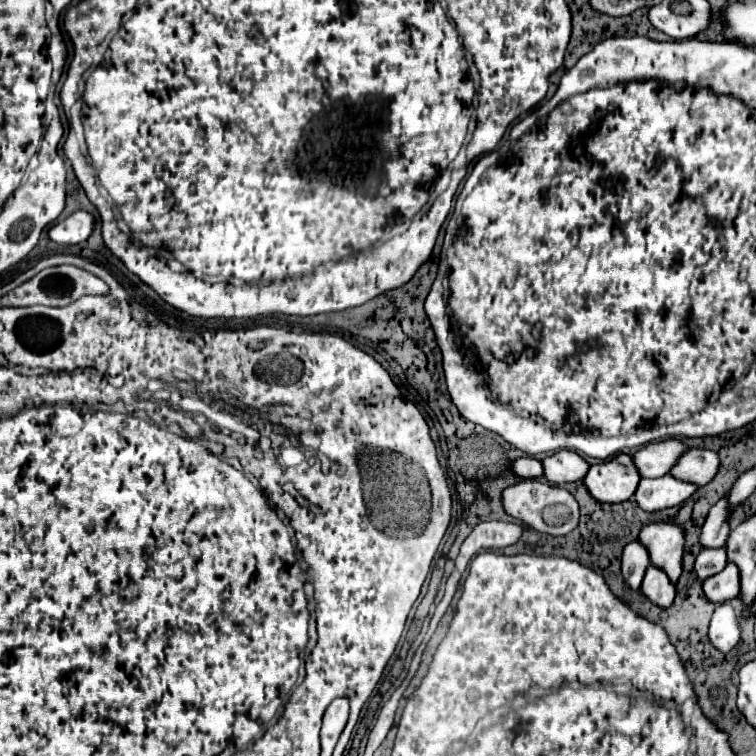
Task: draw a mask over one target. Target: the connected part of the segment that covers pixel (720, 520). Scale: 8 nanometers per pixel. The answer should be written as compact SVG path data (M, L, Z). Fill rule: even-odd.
M726 497L720 499L706 515L706 521L700 529L698 535L698 545L702 549L714 549L714 547L724 547L726 535L730 533L728 529L728 511L726 511Z

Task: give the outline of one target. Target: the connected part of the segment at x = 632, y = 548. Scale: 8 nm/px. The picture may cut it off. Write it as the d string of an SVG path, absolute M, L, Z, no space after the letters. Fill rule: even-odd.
M632 541L624 547L624 551L622 551L622 577L624 577L624 583L632 591L640 589L640 583L642 583L642 577L644 577L644 571L648 565L650 565L648 551L640 543Z

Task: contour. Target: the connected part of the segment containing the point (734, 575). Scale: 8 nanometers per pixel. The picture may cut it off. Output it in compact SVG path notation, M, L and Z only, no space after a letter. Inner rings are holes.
M728 563L720 573L702 581L702 591L704 597L714 605L722 605L738 597L738 569Z

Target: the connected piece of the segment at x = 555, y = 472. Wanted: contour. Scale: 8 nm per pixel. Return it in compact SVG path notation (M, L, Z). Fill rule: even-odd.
M556 451L542 461L544 467L544 479L550 483L570 483L570 481L580 481L582 475L586 475L588 463L572 453L572 451Z

